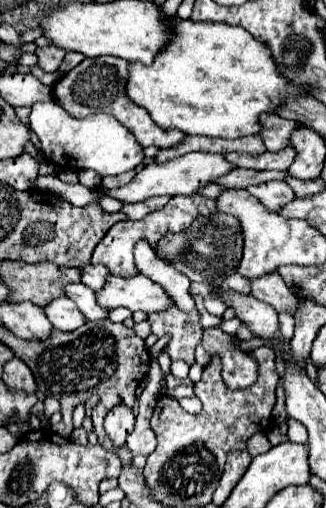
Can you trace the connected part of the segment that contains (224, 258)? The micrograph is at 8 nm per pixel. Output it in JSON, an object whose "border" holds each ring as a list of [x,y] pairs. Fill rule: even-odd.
{"border":[[[213,213],[209,217],[197,215],[193,225],[179,233],[167,233],[157,243],[157,257],[173,265],[179,273],[187,275],[191,281],[201,281],[209,285],[221,285],[239,267],[243,255],[243,231],[239,221],[227,213]]]}

